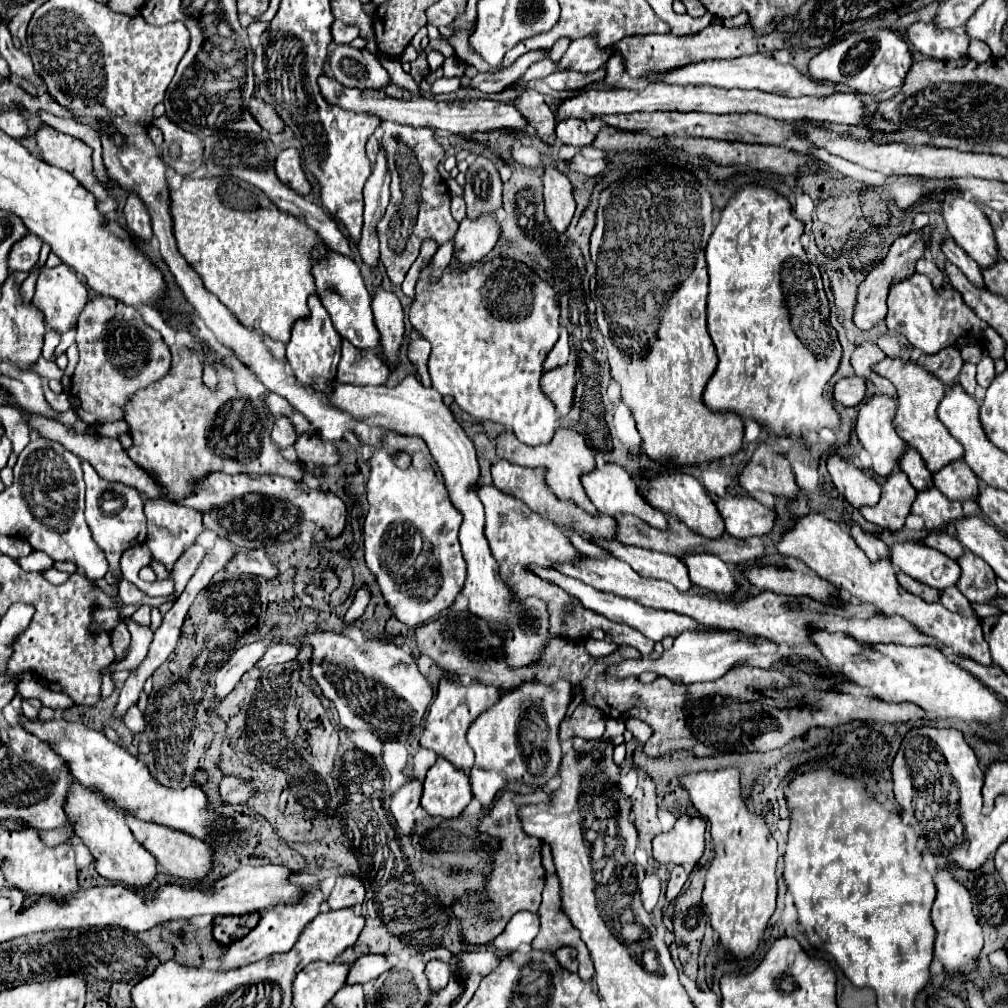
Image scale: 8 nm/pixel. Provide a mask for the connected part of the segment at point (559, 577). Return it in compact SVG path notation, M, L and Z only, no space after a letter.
M531 568L531 570L533 570L537 576L559 584L559 586L561 586L563 590L567 590L571 596L579 598L581 604L585 604L585 608L589 608L589 610L593 610L593 612L597 612L597 614L609 618L611 622L627 624L627 626L639 630L643 636L647 636L647 638L651 638L651 640L655 640L655 642L663 640L665 636L673 636L673 638L675 638L675 636L679 636L681 632L699 630L699 628L703 630L703 628L705 628L705 626L697 624L695 620L691 620L689 616L683 616L683 614L677 614L677 612L667 612L667 610L657 610L657 608L647 608L647 606L643 606L643 604L639 604L639 602L635 602L635 600L627 600L627 598L619 598L619 596L615 596L615 594L599 592L599 590L595 590L595 588L591 588L591 586L587 586L587 584L575 580L575 578L563 576L563 574L557 572L557 570L545 570L545 568Z

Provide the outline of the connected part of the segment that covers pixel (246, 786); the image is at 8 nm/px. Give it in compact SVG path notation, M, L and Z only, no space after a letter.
M225 776L219 788L223 800L229 804L245 804L255 792L255 786L249 780L241 780L239 776Z

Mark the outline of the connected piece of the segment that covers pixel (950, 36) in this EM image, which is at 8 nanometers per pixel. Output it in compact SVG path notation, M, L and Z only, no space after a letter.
M915 22L905 30L907 42L927 58L935 60L957 60L967 54L969 38L965 34L955 34L951 30L939 32L933 24Z

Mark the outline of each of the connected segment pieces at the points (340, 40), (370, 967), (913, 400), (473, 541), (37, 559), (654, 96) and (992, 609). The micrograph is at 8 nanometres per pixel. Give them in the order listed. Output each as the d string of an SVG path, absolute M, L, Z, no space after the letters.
M335 20L331 24L331 34L333 34L333 44L349 44L351 40L357 38L357 28L349 28L347 24L343 24L341 20Z
M365 954L355 960L347 976L347 984L367 984L387 970L391 970L391 964L387 962L387 954Z
M885 358L883 362L879 362L875 366L875 370L879 370L881 376L885 376L897 388L899 408L897 408L897 414L893 420L895 430L911 448L915 448L921 454L927 468L931 472L939 472L947 464L961 460L963 446L947 432L947 428L943 428L943 422L939 422L939 416L937 416L937 408L947 390L945 384L939 382L935 376L931 376L919 364L911 364L911 362L903 362L903 360L895 360L895 358Z
M411 374L411 376L403 378L395 388L387 388L387 386L353 386L353 384L339 384L335 380L331 384L331 394L327 394L325 398L337 410L355 416L357 420L363 420L369 426L383 426L387 430L395 430L399 434L409 434L409 436L419 436L419 438L425 440L425 444L431 450L433 460L437 462L437 466L439 466L439 470L443 474L449 500L455 506L455 510L463 516L463 524L461 524L461 530L459 530L459 542L461 542L463 558L465 558L465 564L467 564L467 578L465 578L465 586L463 586L461 594L469 598L469 610L475 616L481 616L481 618L489 620L489 624L495 626L503 634L503 638L505 638L505 654L507 654L507 660L509 660L509 664L513 668L533 664L539 658L539 648L543 648L543 644L549 640L545 604L541 600L531 598L531 606L521 606L521 602L515 602L513 596L507 592L507 586L499 580L499 570L497 570L495 558L491 556L487 538L483 534L483 530L485 530L485 512L483 512L483 504L481 504L481 500L477 496L479 462L477 462L477 456L475 456L475 448L473 448L473 442L463 432L463 428L455 422L449 406L443 404L441 394L435 392L435 388L423 388L421 382Z
M33 548L33 552L31 552L29 556L19 558L19 566L21 566L23 570L35 570L35 572L41 572L41 574L43 574L45 570L53 568L53 560L51 560L43 550Z
M647 84L639 90L629 88L607 88L607 90L583 90L577 96L571 96L557 104L555 120L565 118L581 118L581 120L593 120L607 114L631 114L631 112L655 112L655 110L677 110L677 112L711 112L711 114L761 114L775 120L825 120L825 122L837 122L837 124L859 124L863 122L863 104L857 94L851 92L835 92L829 96L779 96L759 90L723 90L713 86L667 86L667 84Z
M973 604L973 610L979 618L987 618L987 616L999 616L999 608L995 604Z

